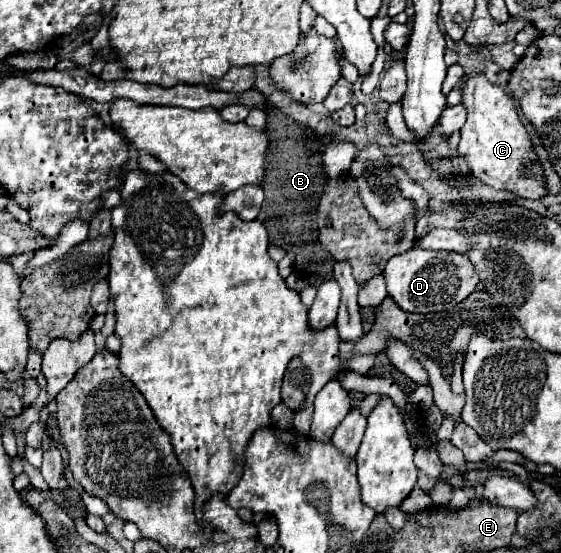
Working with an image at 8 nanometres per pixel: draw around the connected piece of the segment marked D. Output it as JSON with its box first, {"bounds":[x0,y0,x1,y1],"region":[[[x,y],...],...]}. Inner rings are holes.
{"bounds":[384,246,480,314],"region":[[[414,246],[412,250],[392,256],[384,268],[384,278],[388,286],[388,294],[404,312],[416,314],[434,314],[448,312],[470,292],[474,292],[480,284],[480,276],[476,268],[464,254],[444,252],[444,250],[422,250]]]}

